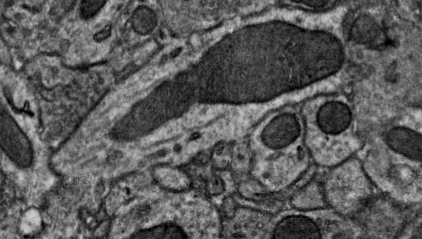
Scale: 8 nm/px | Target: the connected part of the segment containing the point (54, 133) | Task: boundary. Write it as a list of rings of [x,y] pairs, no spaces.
[[[59,53],[36,55],[23,62],[23,74],[32,90],[43,139],[55,151],[60,148],[81,120],[115,84],[116,73],[106,63],[68,68]]]

